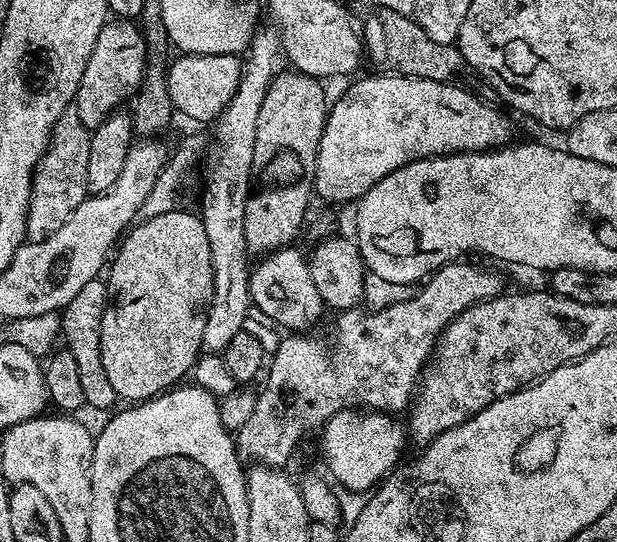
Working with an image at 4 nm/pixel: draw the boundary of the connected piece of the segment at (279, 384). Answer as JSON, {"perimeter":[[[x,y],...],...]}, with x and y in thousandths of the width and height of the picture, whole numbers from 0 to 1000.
{"perimeter":[[[739,483],[723,487],[674,537],[673,546],[660,555],[643,557],[624,570],[608,574],[587,566],[551,574],[536,605],[536,642],[524,627],[504,616],[465,616],[438,651],[436,670],[429,679],[426,718],[418,718],[410,749],[410,766],[397,777],[397,786],[384,799],[384,825],[395,851],[415,849],[415,858],[428,863],[457,865],[459,854],[478,834],[478,825],[491,812],[491,803],[502,790],[522,792],[530,777],[558,756],[606,756],[622,764],[647,764],[665,747],[694,664],[705,646],[713,616],[728,601],[728,594],[760,565],[778,554],[797,554],[817,537],[815,517],[789,494],[775,494],[770,487]]]}

